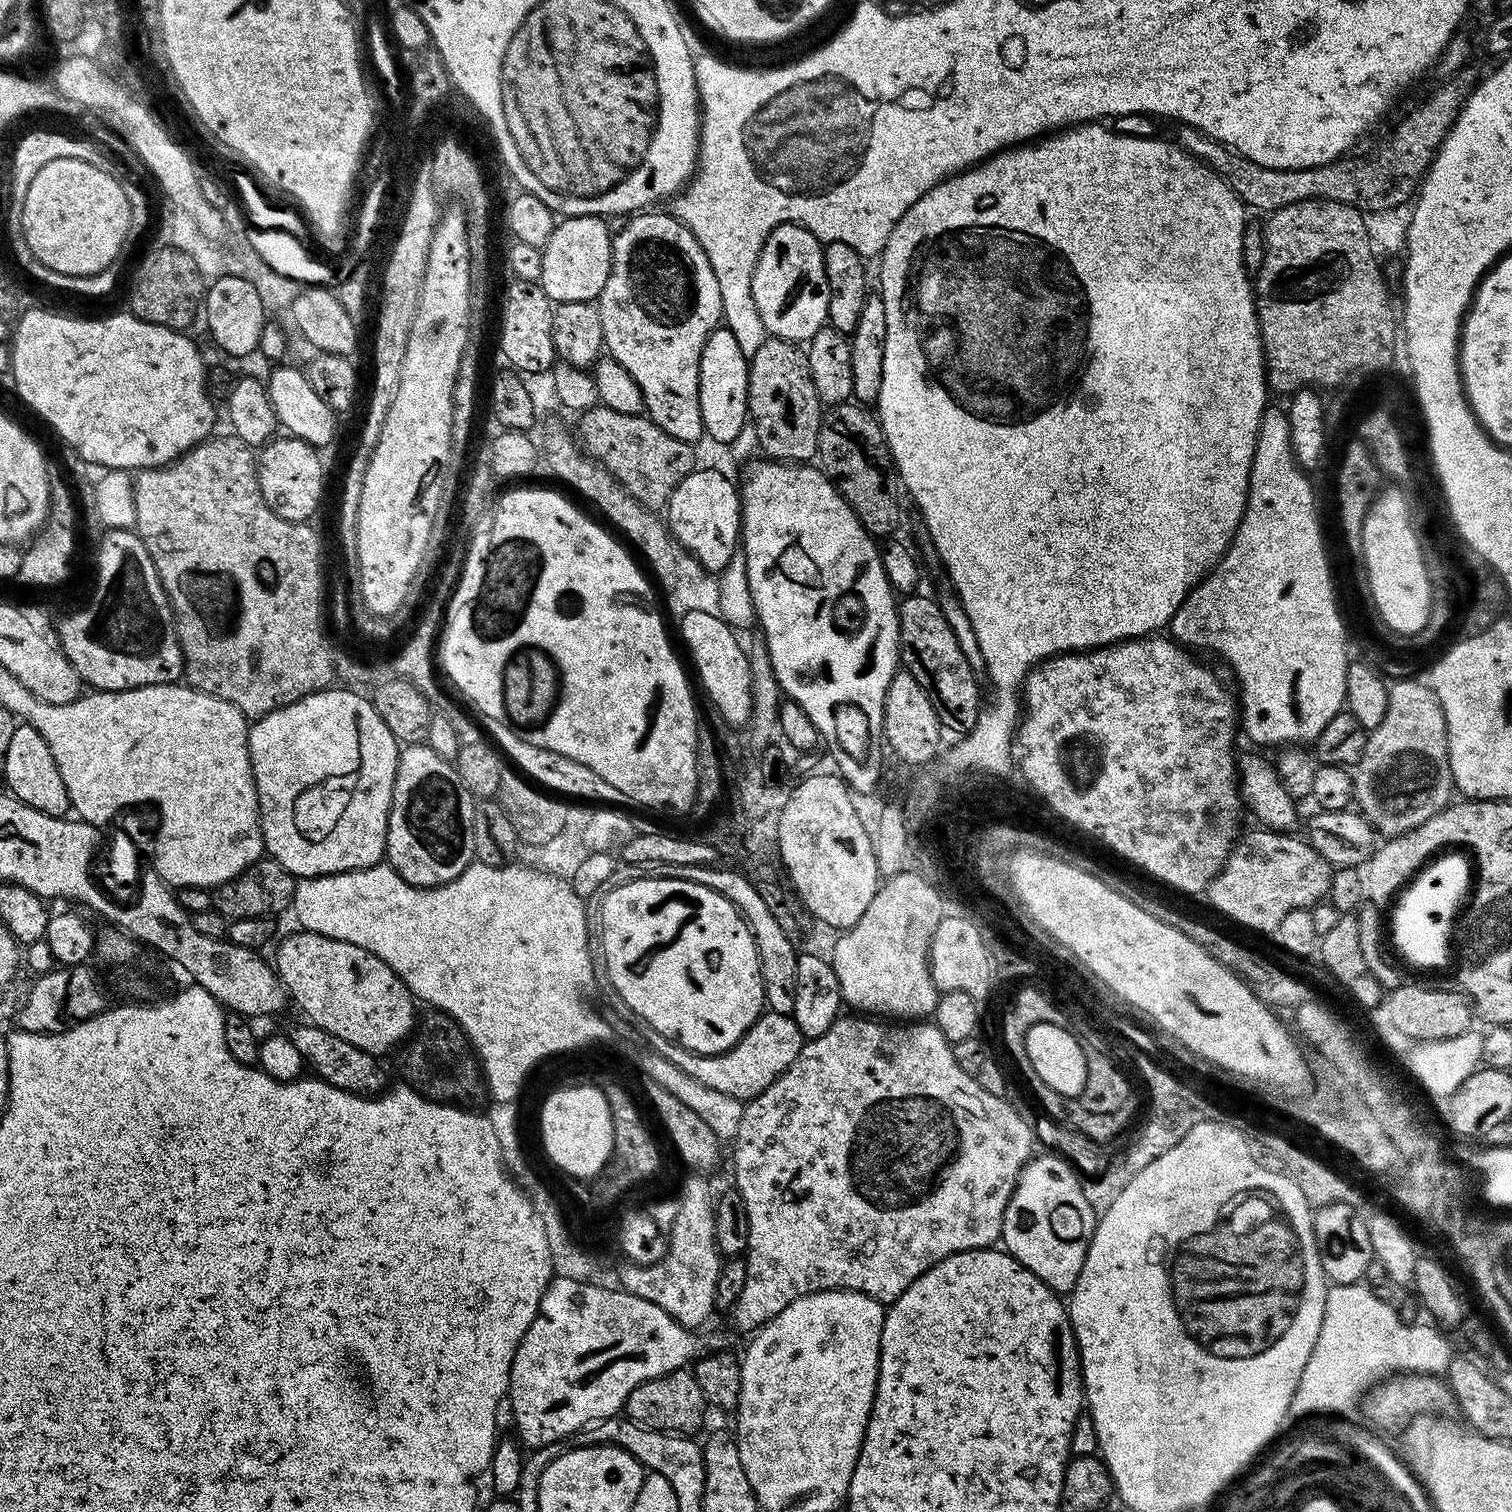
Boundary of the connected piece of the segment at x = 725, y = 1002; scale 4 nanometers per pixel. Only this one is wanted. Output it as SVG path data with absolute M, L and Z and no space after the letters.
M670 874L657 875L655 878L645 878L626 882L613 890L606 897L606 902L600 904L603 913L603 944L606 949L608 980L614 986L614 990L624 999L626 1006L637 1017L645 1020L648 1028L658 1030L668 1040L675 1040L683 1048L689 1048L691 1052L699 1052L702 1056L718 1056L734 1047L746 1034L746 1030L765 1011L764 978L760 973L760 955L756 949L756 940L752 937L752 931L748 929L748 923L741 916L740 911L720 894L705 884L686 881L683 878L670 876Z

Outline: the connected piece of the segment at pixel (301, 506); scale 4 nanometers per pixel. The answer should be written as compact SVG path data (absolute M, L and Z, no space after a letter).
M293 435L284 436L285 440L272 438L258 452L258 475L260 489L265 502L287 520L308 522L313 518L320 499L324 496L324 464L320 461L321 454L306 441L296 439Z

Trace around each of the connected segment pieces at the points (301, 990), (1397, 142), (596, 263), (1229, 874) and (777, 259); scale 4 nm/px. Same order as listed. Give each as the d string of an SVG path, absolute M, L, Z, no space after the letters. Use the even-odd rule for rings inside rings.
M296 930L276 948L274 967L286 989L287 995L305 1012L307 1019L322 1030L350 1042L350 1046L358 1046L373 1054L388 1052L395 1044L403 1045L413 1035L417 1027L417 1001L412 995L404 979L396 973L382 958L368 952L362 946L342 942L334 938L319 936L313 932Z
M1470 64L1455 72L1448 79L1441 79L1442 82L1429 94L1428 98L1424 99L1399 122L1392 134L1388 150L1378 151L1368 162L1364 160L1356 162L1354 157L1347 156L1328 163L1326 166L1284 170L1260 166L1260 164L1252 162L1240 152L1226 147L1219 140L1213 139L1192 125L1179 125L1176 140L1179 147L1183 148L1184 151L1191 153L1199 161L1200 159L1204 160L1216 173L1220 174L1222 176L1220 178L1230 185L1239 199L1251 209L1254 207L1258 210L1266 210L1265 213L1271 214L1278 209L1285 208L1286 205L1297 204L1298 201L1323 199L1352 204L1363 212L1379 210L1389 208L1391 204L1402 204L1404 198L1414 198L1417 195L1420 181L1431 168L1440 145L1443 144L1449 129L1456 123L1459 111L1464 107L1465 101L1471 96L1472 89L1479 83L1479 80L1480 73L1478 74L1474 66ZM1383 175L1402 178L1402 180L1383 180Z
M570 216L561 219L544 243L539 283L553 302L589 302L599 297L612 269L613 233L598 216Z
M1259 831L1249 836L1241 835L1237 839L1222 870L1208 883L1206 897L1222 915L1229 916L1234 923L1244 928L1253 928L1256 932L1275 933L1282 926L1282 918L1286 918L1286 914L1315 905L1329 895L1334 868L1320 853L1319 847L1312 845L1311 848L1292 832Z
M783 224L778 226L766 238L760 251L758 262L752 275L752 297L754 306L758 306L758 314L764 323L764 331L768 336L777 336L793 342L807 342L820 328L825 327L830 302L830 286L826 278L824 250L821 240L801 224Z

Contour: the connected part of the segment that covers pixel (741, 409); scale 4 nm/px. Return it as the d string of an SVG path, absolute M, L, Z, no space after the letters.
M718 326L706 338L706 346L702 350L700 359L700 409L704 431L709 437L713 436L724 446L731 445L734 438L743 430L748 414L748 365L749 357L742 354L742 346L738 346L738 338L727 326Z

